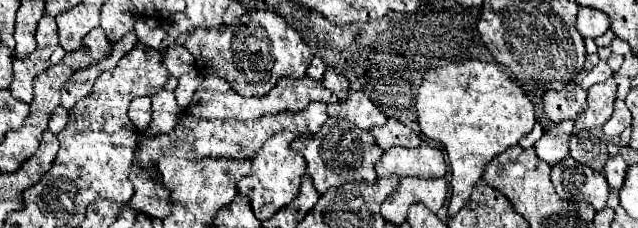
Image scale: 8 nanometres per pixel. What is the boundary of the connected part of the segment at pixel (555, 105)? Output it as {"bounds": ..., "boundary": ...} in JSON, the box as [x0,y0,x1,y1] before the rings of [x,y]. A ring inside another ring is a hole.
{"bounds":[543,86,587,122],"boundary":[[[567,86],[561,92],[549,90],[543,94],[543,110],[551,122],[575,120],[585,108],[587,92],[579,86]]]}

